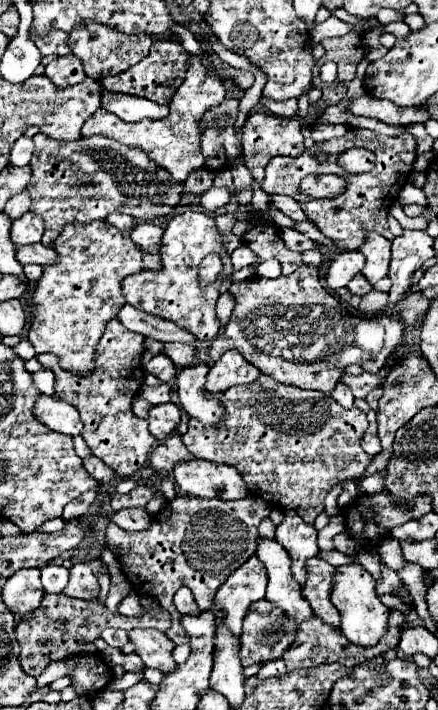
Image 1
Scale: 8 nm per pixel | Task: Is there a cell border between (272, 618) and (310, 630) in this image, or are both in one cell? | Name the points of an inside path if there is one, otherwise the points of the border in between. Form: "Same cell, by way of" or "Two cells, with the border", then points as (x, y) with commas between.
Two cells, with the border (263, 665), (272, 660), (279, 660), (285, 655), (293, 641), (296, 640), (296, 634), (299, 629), (298, 625)

